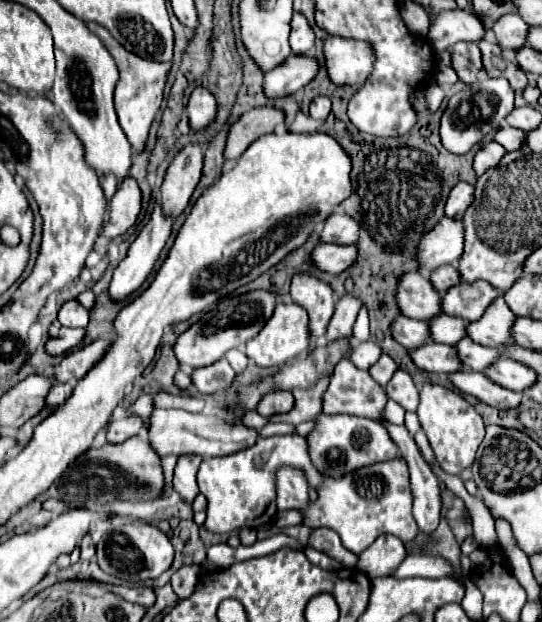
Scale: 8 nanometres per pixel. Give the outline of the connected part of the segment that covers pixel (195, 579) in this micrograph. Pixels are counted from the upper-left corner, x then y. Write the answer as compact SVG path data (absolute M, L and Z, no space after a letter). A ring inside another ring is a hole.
M186 565L181 567L179 571L175 571L175 581L177 581L175 591L181 599L187 599L187 597L193 595L193 591L199 583L199 575L201 575L201 567L198 565ZM177 577L181 577L181 579L177 579ZM179 581L183 585L181 589L179 589Z

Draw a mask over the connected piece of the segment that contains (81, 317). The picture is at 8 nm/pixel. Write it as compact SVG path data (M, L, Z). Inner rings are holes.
M67 301L59 309L59 323L63 327L85 327L89 323L89 309L85 309L79 301Z

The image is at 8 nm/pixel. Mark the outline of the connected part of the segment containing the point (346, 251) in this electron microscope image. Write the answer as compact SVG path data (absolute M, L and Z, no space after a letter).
M321 243L313 251L313 261L321 271L327 273L343 273L357 259L357 245L335 245Z

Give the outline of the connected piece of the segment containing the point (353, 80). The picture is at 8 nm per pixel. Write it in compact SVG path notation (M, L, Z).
M329 37L325 41L325 57L329 77L335 85L361 87L373 71L375 55L367 41L353 41L345 37Z

